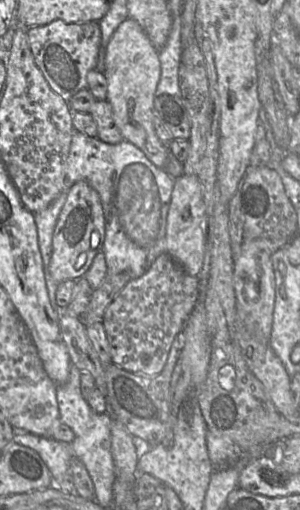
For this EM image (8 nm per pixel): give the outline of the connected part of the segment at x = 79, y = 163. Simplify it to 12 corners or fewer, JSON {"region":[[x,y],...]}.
{"region":[[74,131],[64,189],[35,214],[46,286],[68,189],[105,219],[109,275],[137,279],[167,253],[175,179],[126,140]]}

